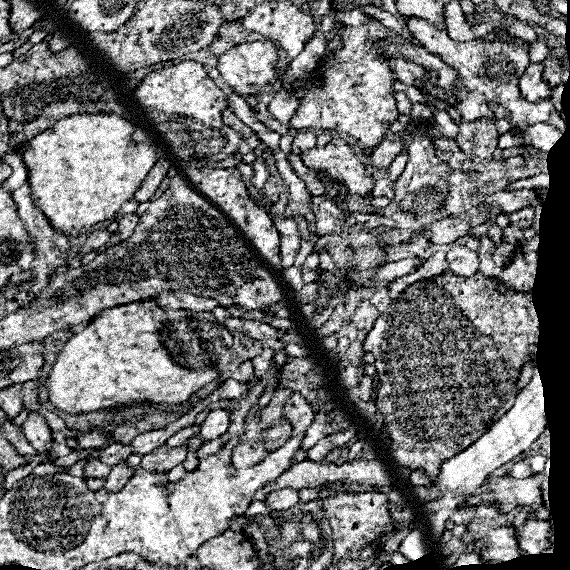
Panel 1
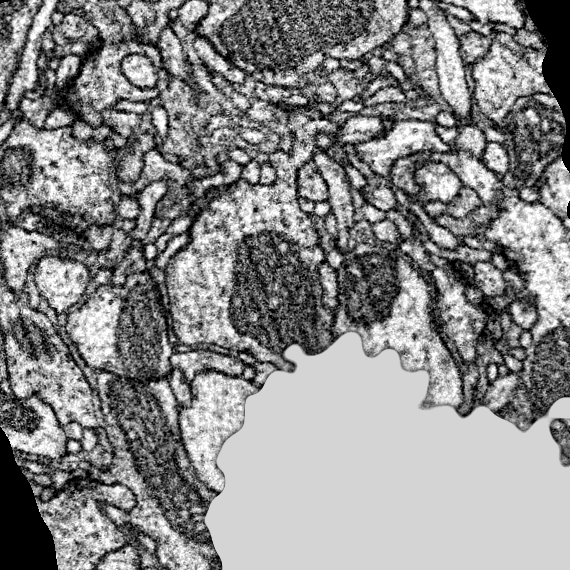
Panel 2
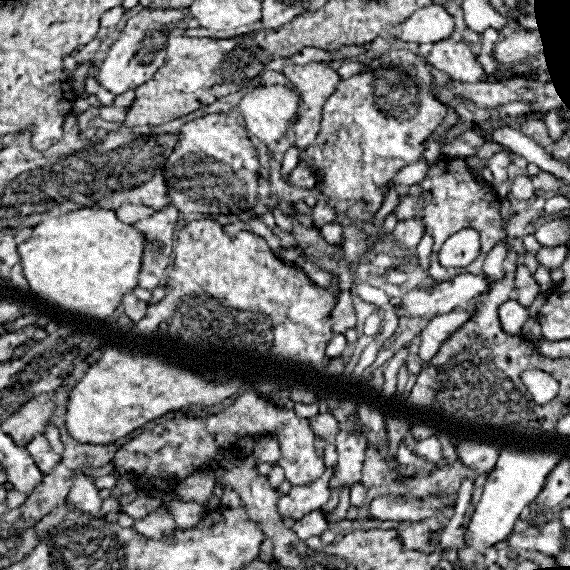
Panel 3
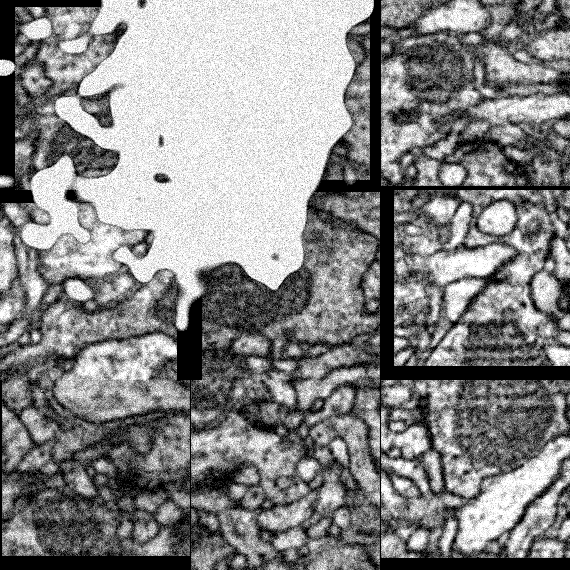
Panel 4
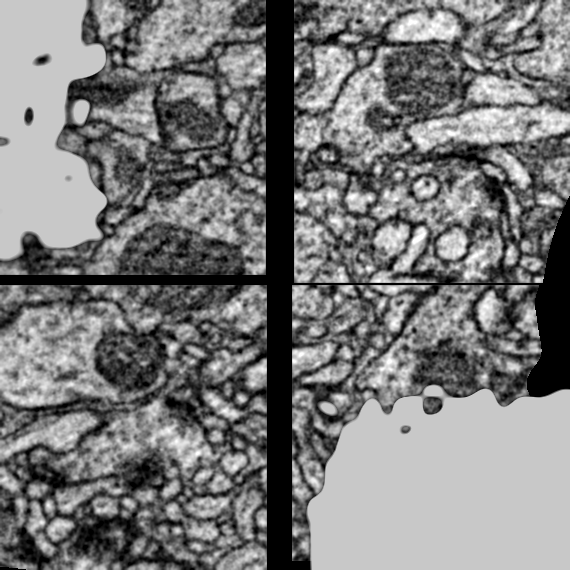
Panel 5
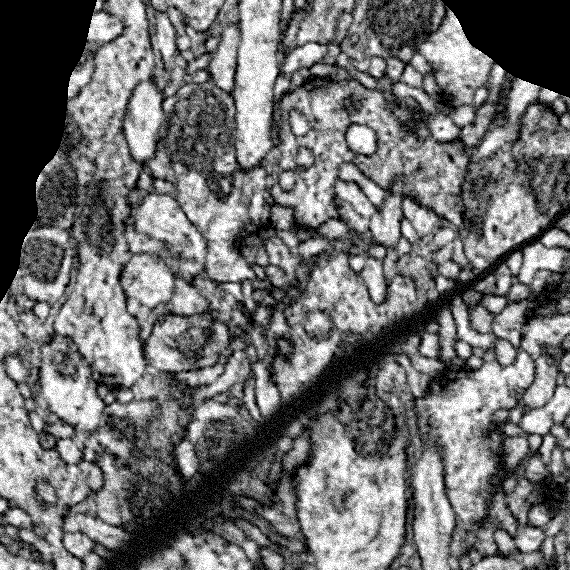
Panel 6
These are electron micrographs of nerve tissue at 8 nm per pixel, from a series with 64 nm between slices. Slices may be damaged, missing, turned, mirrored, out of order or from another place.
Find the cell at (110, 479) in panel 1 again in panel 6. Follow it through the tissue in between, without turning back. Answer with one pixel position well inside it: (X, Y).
(529, 538)

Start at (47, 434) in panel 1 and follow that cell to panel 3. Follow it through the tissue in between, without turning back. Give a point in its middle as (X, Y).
(84, 494)

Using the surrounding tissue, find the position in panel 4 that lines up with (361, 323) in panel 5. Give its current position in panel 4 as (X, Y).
(415, 314)

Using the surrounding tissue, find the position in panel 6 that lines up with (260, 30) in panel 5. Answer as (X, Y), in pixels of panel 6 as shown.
(121, 246)

